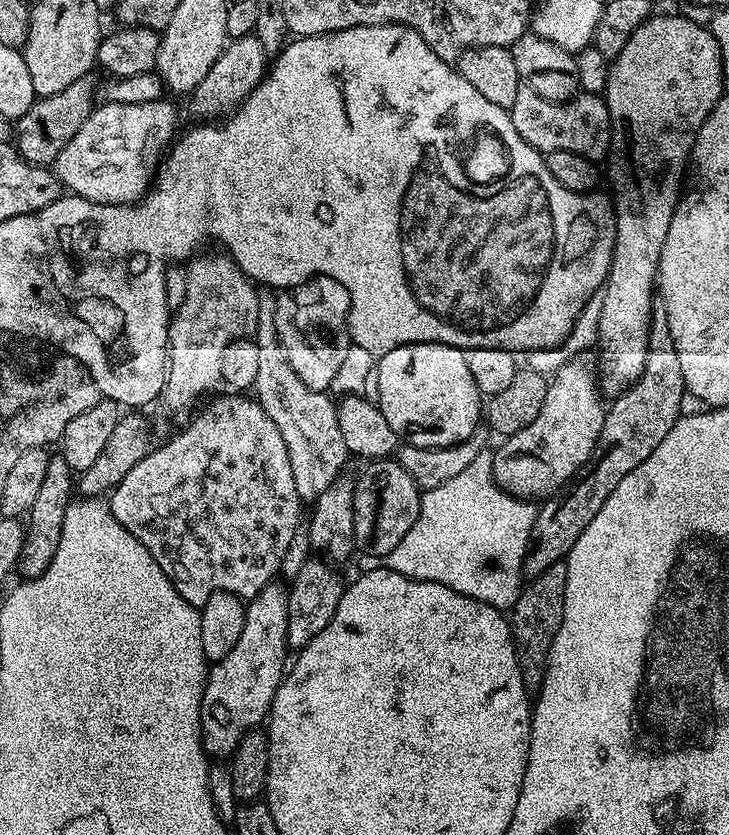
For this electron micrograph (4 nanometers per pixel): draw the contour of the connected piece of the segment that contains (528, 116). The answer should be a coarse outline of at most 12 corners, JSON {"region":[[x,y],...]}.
{"region":[[520,83],[514,130],[542,153],[609,155],[603,95],[547,100]]}

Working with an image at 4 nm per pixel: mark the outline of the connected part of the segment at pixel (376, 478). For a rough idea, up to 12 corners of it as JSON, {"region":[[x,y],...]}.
{"region":[[395,458],[355,477],[354,544],[382,558],[422,490]]}

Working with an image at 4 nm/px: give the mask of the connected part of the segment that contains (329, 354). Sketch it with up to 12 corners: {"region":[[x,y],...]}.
{"region":[[313,276],[276,296],[276,333],[310,390],[350,349],[350,294]]}

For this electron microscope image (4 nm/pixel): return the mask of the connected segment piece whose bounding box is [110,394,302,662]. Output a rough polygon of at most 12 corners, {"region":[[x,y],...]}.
{"region":[[222,396],[110,493],[226,658],[302,501]]}

